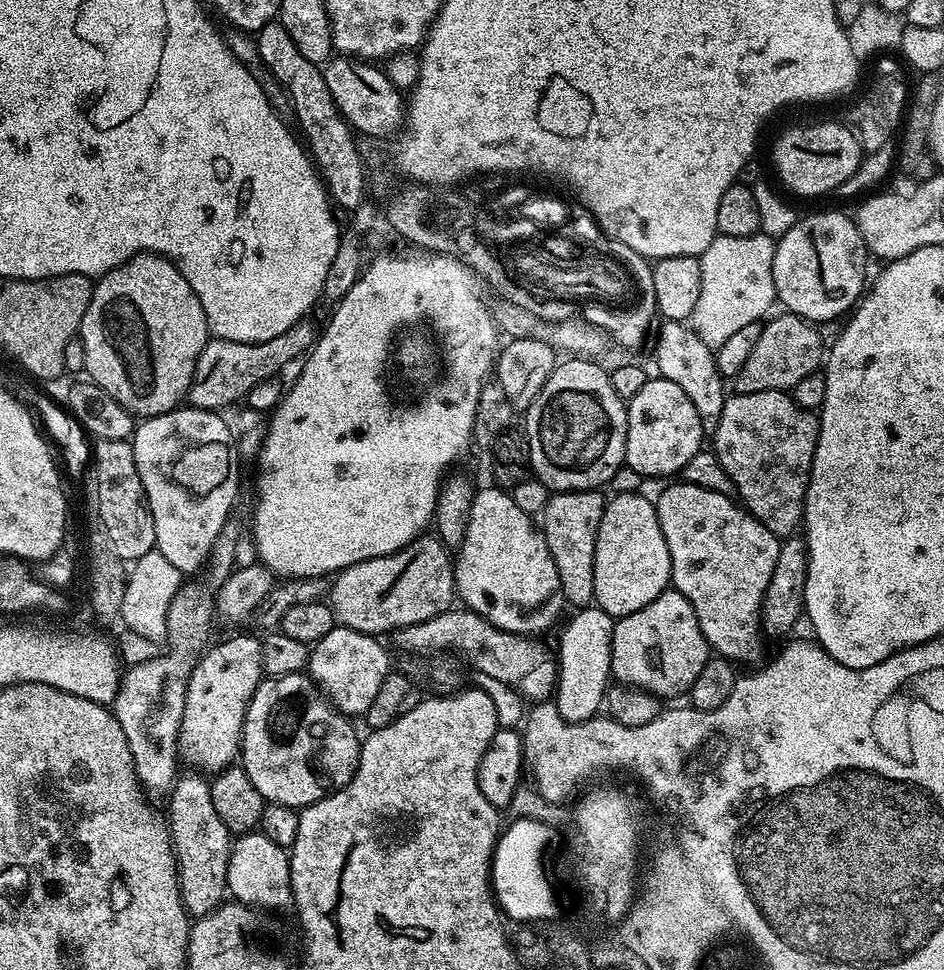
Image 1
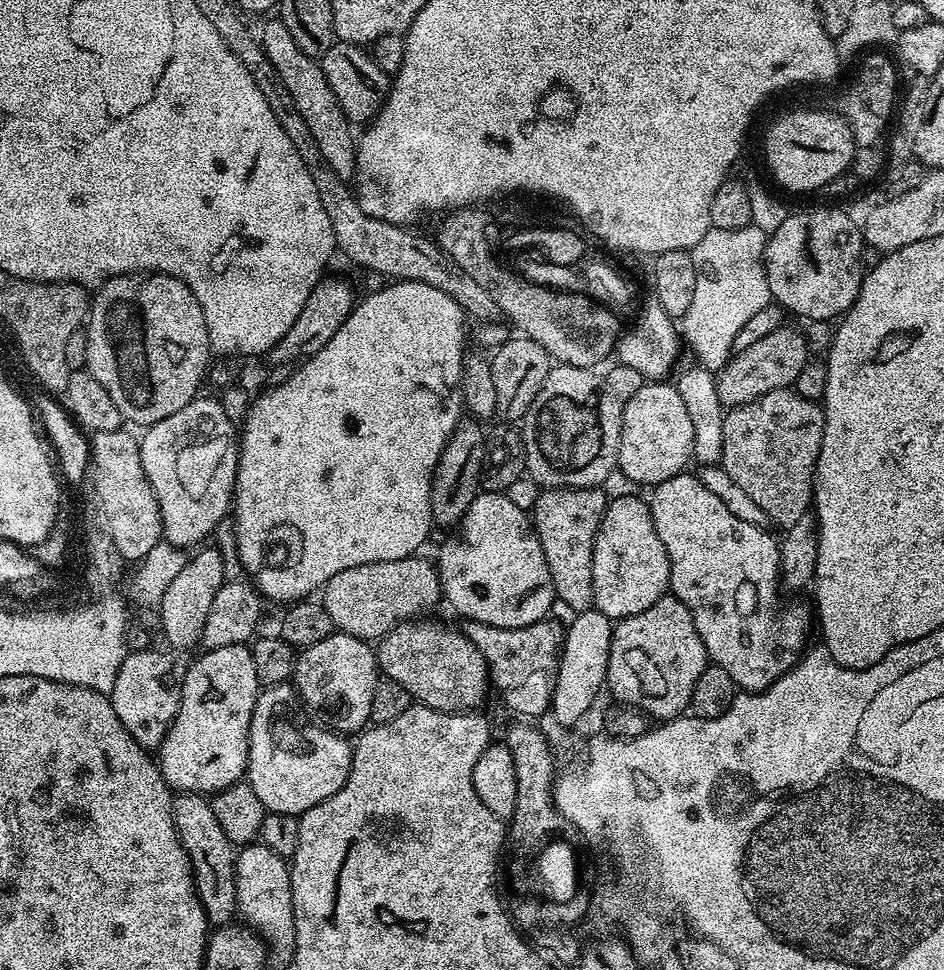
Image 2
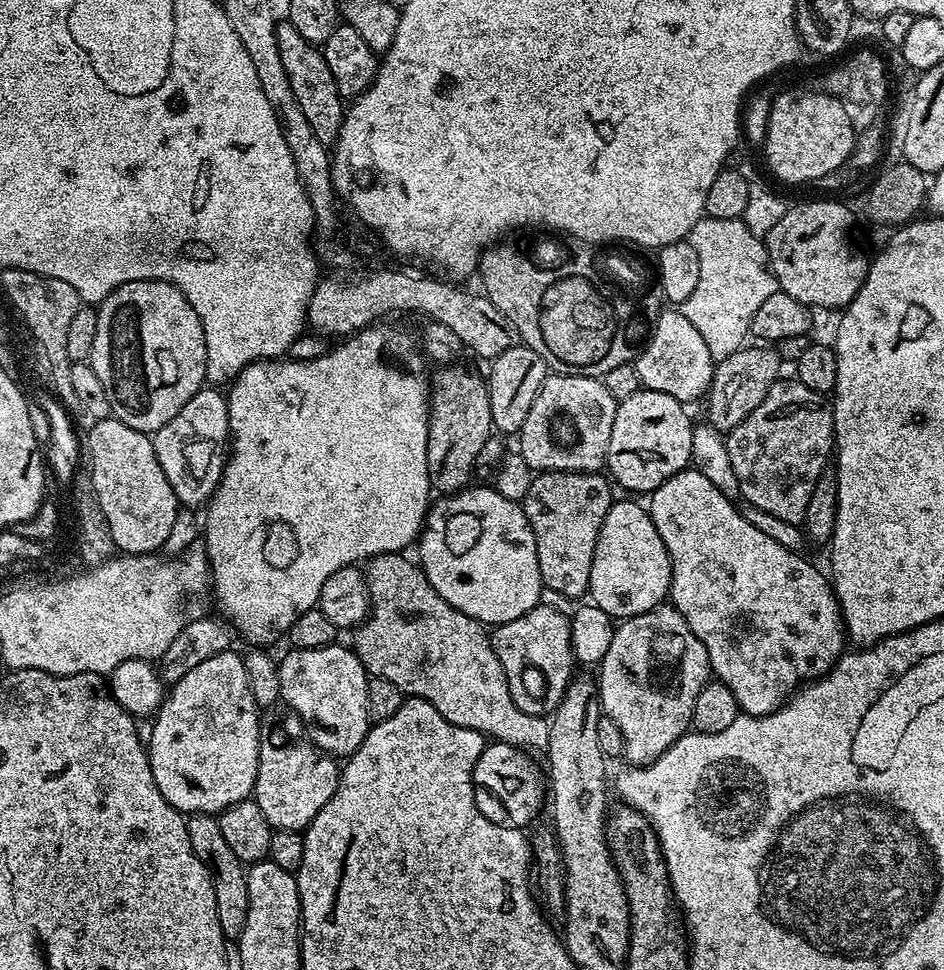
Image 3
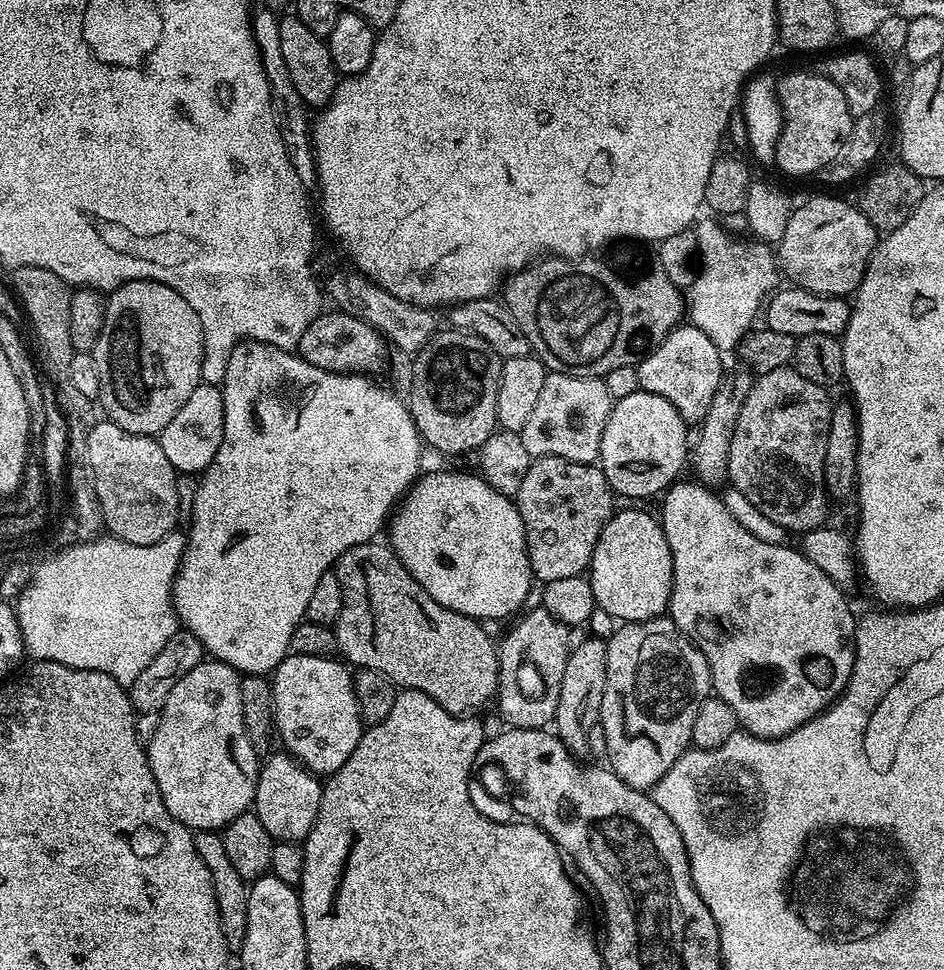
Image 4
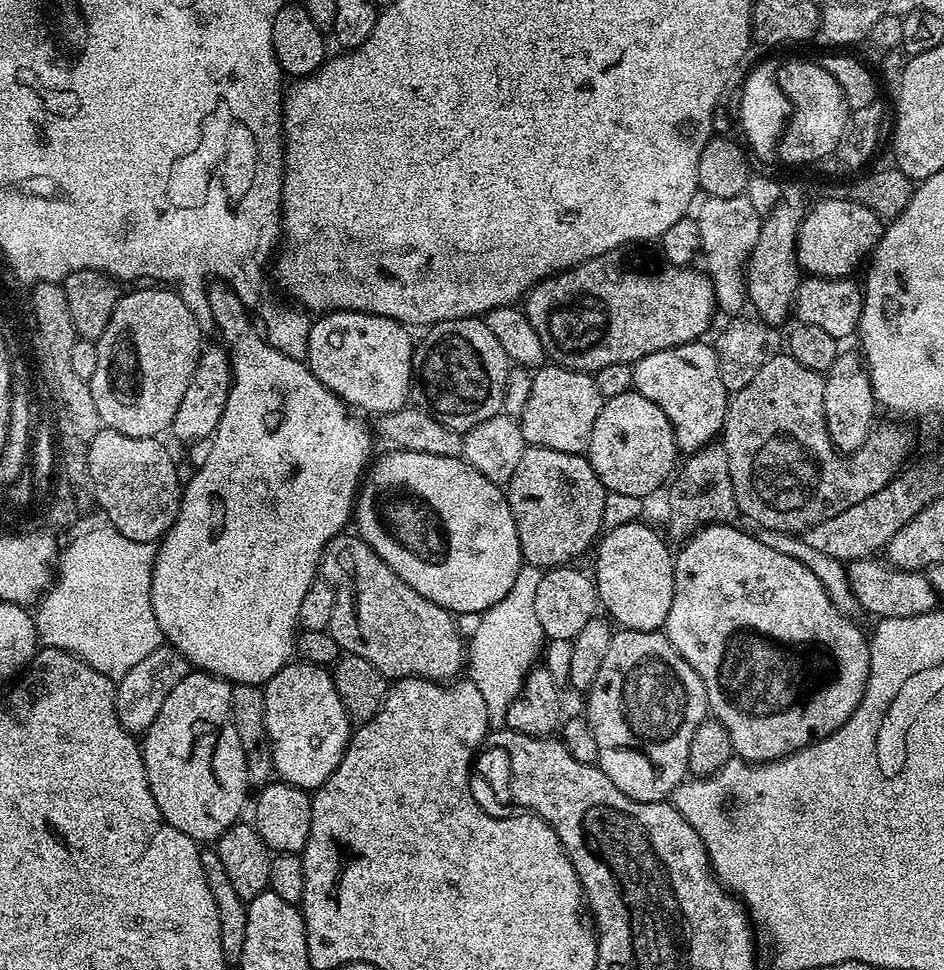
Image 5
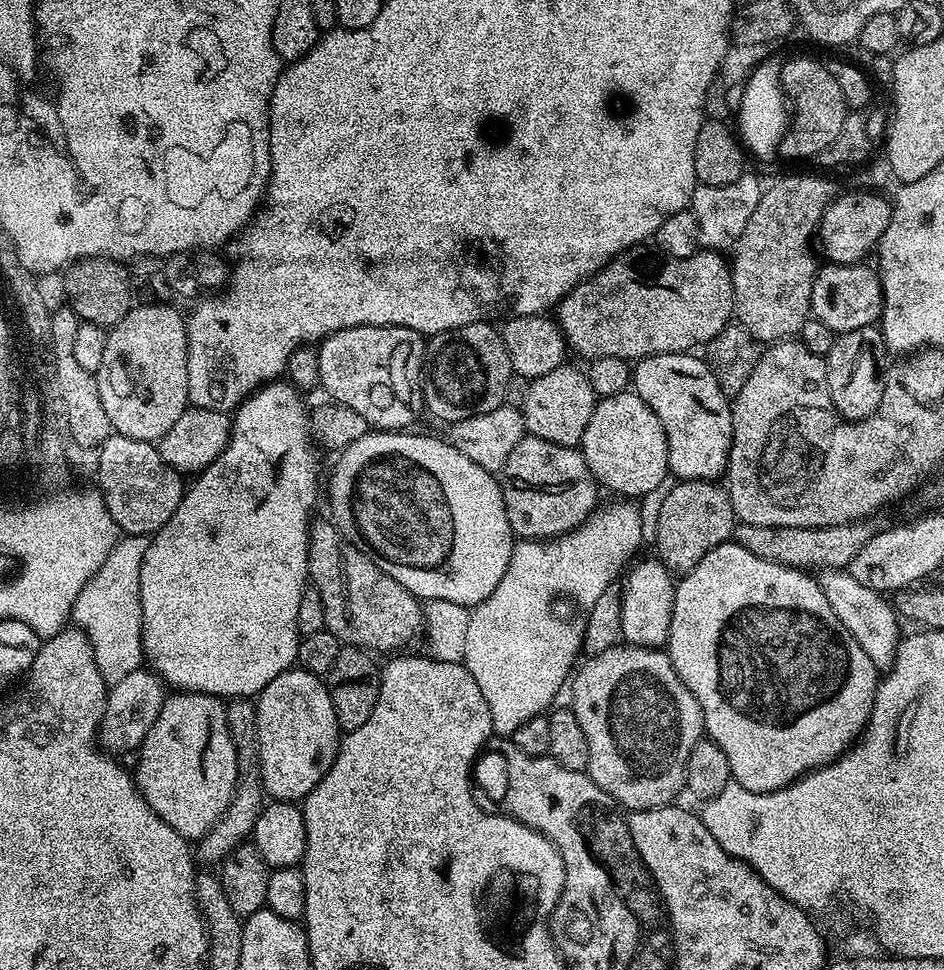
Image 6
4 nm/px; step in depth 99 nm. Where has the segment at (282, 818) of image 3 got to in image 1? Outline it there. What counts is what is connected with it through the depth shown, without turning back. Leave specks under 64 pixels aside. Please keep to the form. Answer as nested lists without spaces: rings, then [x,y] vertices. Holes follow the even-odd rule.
[[[291,672],[260,681],[244,715],[242,766],[270,804],[297,810],[344,788],[360,757],[361,737],[351,719],[327,699],[311,675]]]

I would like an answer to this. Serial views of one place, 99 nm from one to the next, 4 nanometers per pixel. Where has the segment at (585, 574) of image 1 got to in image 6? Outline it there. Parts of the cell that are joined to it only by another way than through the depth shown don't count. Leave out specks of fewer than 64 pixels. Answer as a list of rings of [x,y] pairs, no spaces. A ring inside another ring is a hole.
[[[525,435],[510,450],[499,477],[504,489],[506,518],[520,540],[546,540],[581,528],[596,511],[598,485],[579,447],[567,448]]]

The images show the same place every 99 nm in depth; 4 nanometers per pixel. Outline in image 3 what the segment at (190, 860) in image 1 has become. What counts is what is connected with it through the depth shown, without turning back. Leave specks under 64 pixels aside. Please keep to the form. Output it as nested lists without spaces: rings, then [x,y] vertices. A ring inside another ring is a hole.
[[[192,814],[187,817],[188,837],[194,854],[208,868],[208,873],[214,886],[214,898],[218,906],[218,922],[222,926],[222,934],[229,941],[239,941],[242,930],[246,926],[246,910],[250,906],[248,897],[248,878],[246,866],[230,850],[222,834],[222,826],[219,819],[212,814]]]

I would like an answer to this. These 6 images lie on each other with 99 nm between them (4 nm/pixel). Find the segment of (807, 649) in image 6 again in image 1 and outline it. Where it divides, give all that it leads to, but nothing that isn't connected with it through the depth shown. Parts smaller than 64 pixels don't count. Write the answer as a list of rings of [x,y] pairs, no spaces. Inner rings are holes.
[[[685,482],[677,483],[670,485],[669,488],[662,489],[660,497],[655,497],[654,500],[656,513],[658,514],[658,526],[662,526],[662,534],[666,538],[666,546],[670,550],[670,558],[672,559],[671,587],[675,591],[681,592],[686,598],[686,602],[690,602],[694,614],[698,618],[698,626],[702,626],[702,634],[706,638],[709,649],[713,653],[733,662],[739,662],[751,650],[752,643],[755,642],[756,636],[758,637],[760,629],[760,599],[764,597],[764,591],[770,582],[770,574],[774,574],[774,562],[778,562],[778,554],[782,543],[781,537],[775,536],[770,530],[766,530],[766,526],[762,526],[762,522],[755,520],[731,495],[716,493],[714,490],[703,489],[702,486]]]

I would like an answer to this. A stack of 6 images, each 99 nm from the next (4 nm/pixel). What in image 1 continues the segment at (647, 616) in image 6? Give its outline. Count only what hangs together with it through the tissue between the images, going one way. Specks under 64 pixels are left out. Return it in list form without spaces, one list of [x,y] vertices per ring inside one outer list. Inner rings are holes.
[[[624,492],[604,505],[594,546],[594,604],[607,616],[629,616],[654,602],[669,587],[672,559],[658,526],[656,505],[636,492]]]

